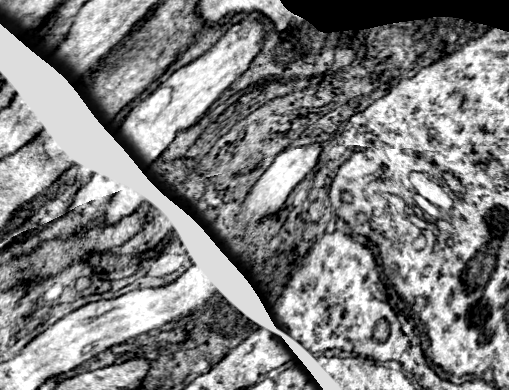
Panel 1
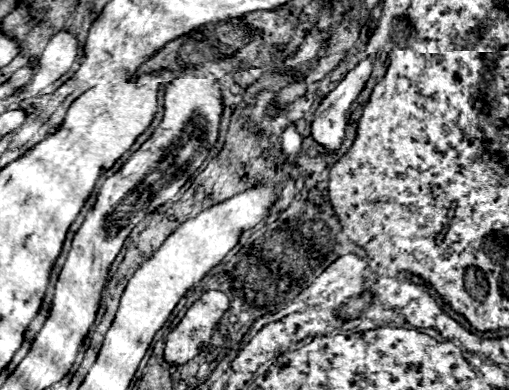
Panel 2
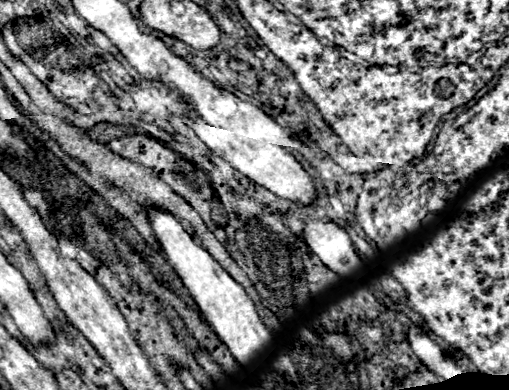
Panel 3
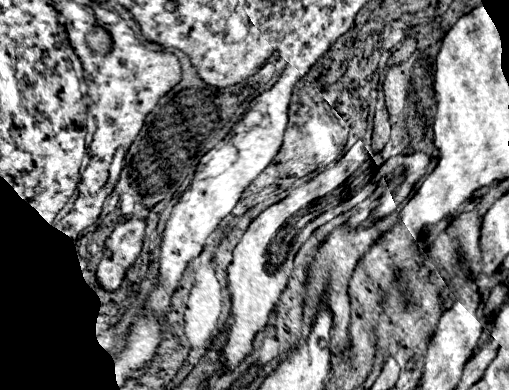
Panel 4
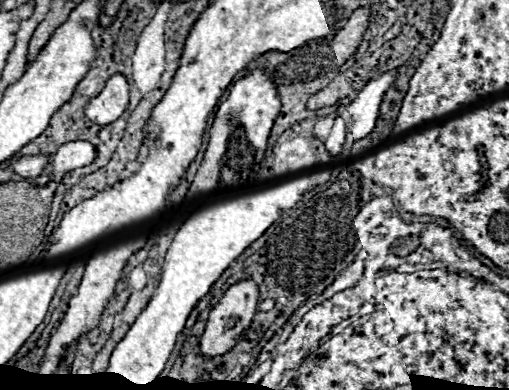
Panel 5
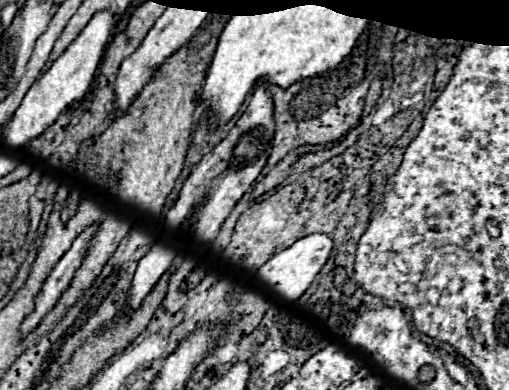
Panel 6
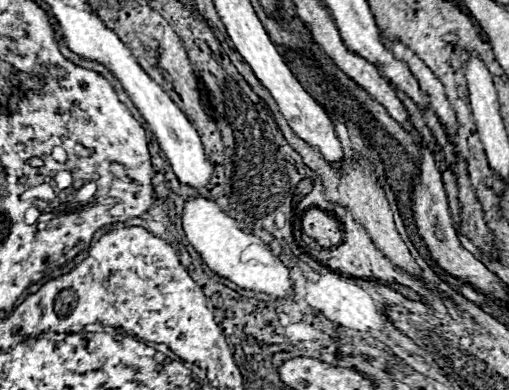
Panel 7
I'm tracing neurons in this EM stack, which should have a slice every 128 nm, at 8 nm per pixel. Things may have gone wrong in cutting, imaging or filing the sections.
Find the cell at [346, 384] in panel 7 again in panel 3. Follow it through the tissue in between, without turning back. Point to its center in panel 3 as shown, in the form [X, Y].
[180, 17]

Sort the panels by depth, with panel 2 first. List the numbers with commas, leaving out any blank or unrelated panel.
2, 5, 4, 6, 1, 3, 7

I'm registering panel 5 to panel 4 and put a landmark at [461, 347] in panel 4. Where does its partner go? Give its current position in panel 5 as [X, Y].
[45, 57]

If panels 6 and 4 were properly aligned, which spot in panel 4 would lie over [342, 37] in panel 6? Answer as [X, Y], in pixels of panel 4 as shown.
[466, 56]

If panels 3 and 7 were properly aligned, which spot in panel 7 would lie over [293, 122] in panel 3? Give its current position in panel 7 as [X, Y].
[224, 285]

